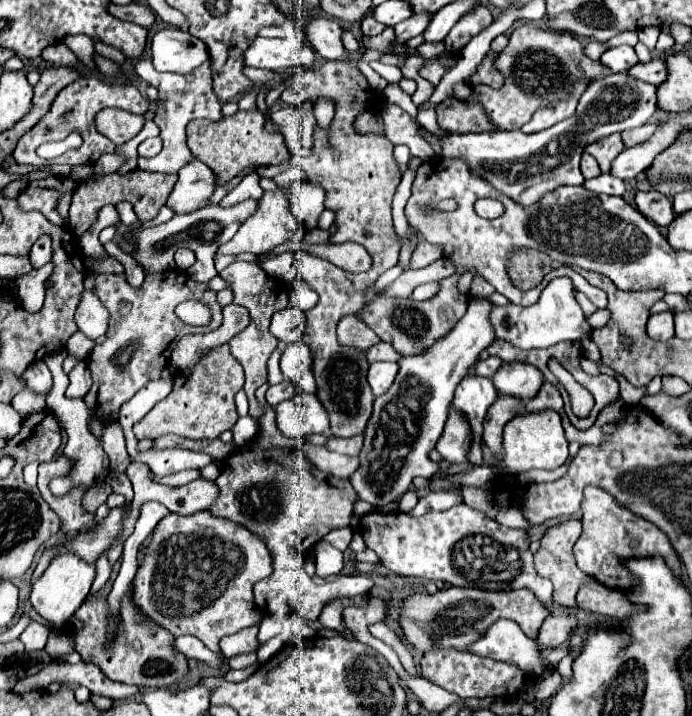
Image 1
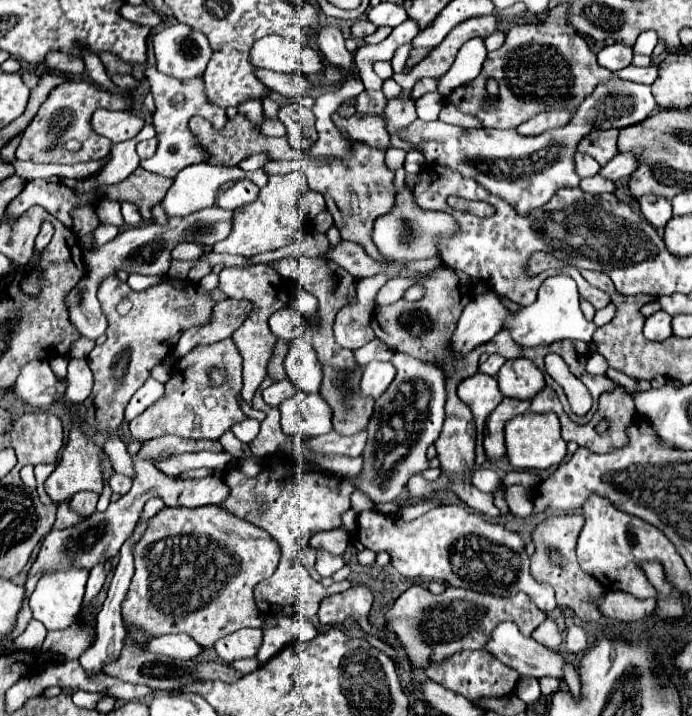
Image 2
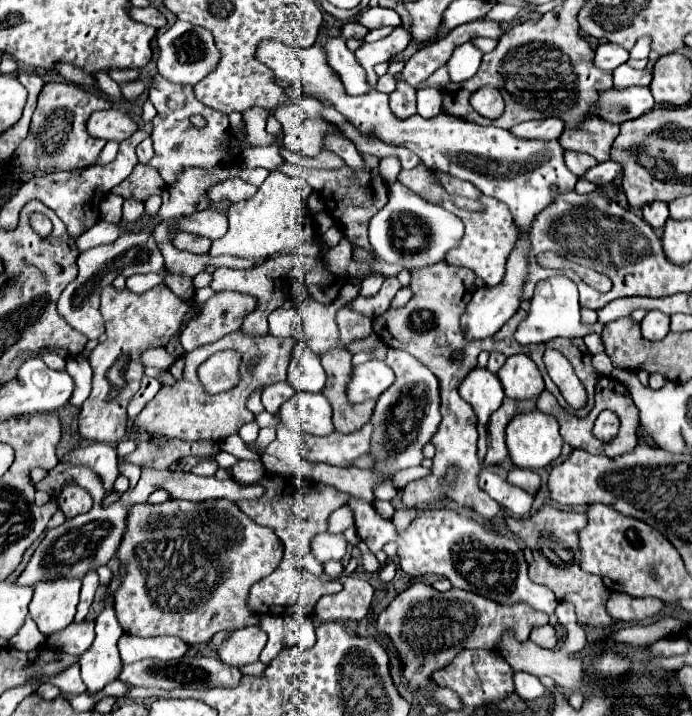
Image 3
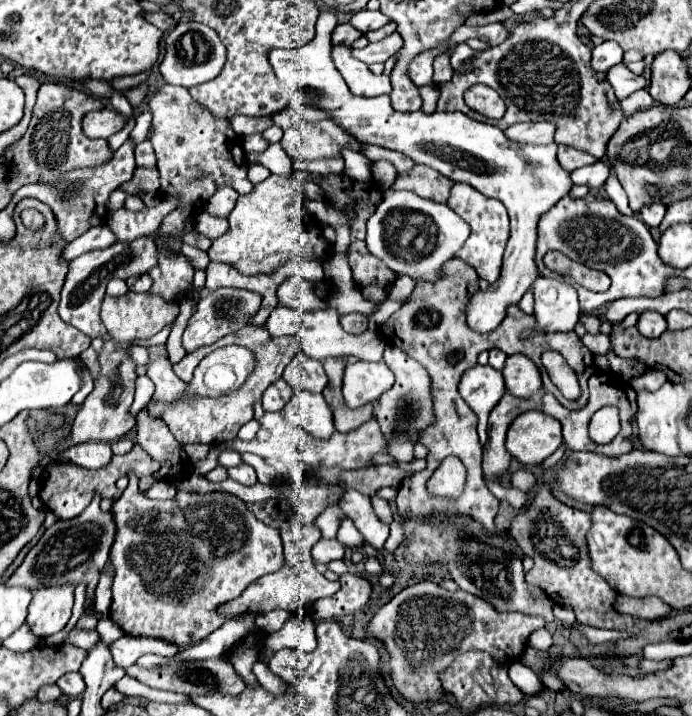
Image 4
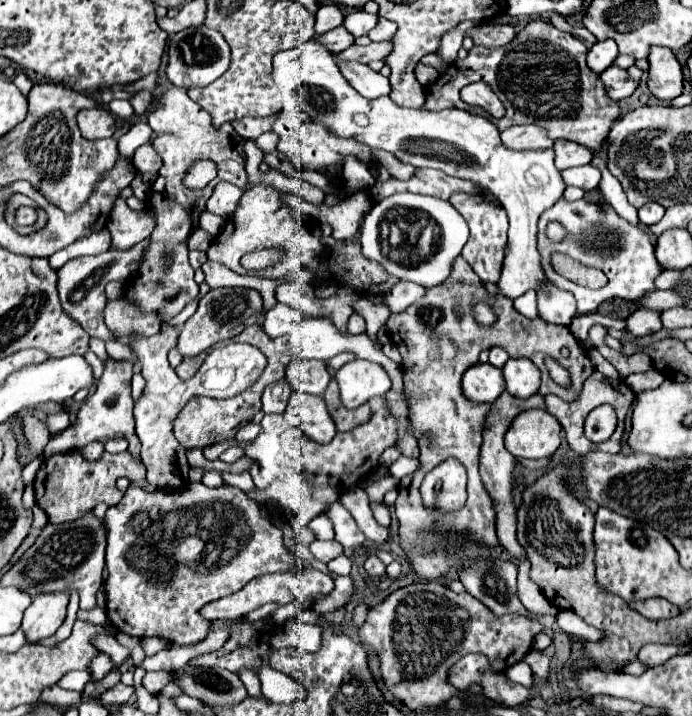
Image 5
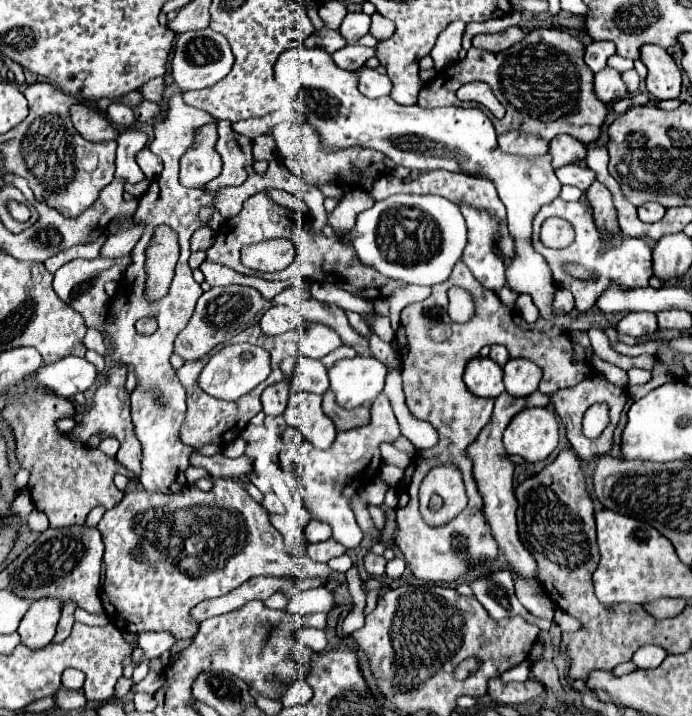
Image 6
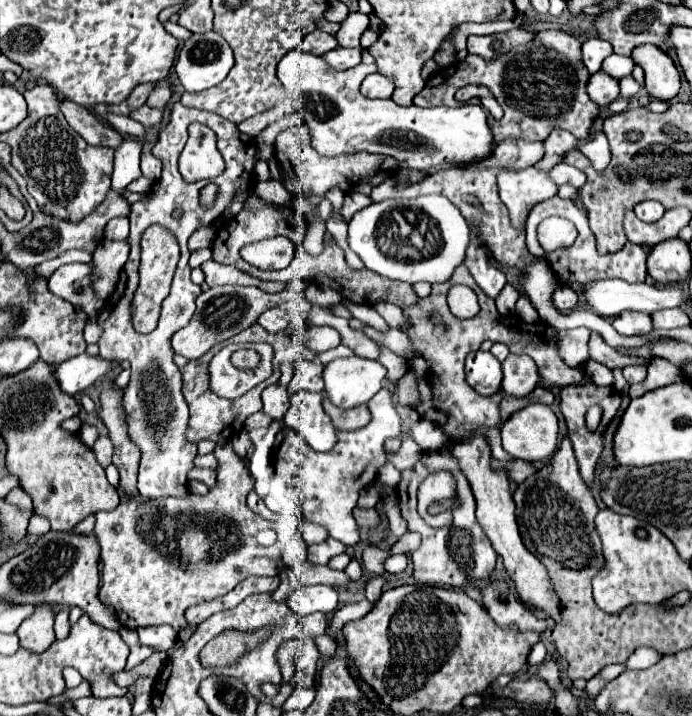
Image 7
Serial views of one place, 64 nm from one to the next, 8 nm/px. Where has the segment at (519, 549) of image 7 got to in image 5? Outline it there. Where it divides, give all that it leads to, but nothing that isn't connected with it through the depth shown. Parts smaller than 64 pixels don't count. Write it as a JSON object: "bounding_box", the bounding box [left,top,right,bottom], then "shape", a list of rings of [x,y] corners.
{"bounding_box":[480,392,544,562],"shape":[[[502,392],[500,398],[492,404],[492,410],[486,418],[486,426],[482,432],[482,446],[480,446],[480,478],[484,482],[488,496],[492,498],[492,508],[496,514],[496,534],[498,534],[502,548],[508,550],[518,562],[526,560],[526,552],[516,540],[516,506],[514,506],[514,498],[512,498],[512,470],[514,470],[516,460],[504,448],[504,434],[506,434],[508,426],[512,424],[512,420],[520,412],[530,410],[530,408],[544,408],[544,396],[534,394],[526,400],[520,400],[520,398],[510,396],[508,392]]]}

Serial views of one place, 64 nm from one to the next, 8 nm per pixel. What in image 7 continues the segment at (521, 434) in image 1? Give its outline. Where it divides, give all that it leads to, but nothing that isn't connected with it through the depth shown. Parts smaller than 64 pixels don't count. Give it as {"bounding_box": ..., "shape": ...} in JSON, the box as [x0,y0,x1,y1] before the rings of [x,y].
{"bounding_box":[502,404,558,462],"shape":[[[534,404],[512,414],[502,426],[502,448],[528,462],[546,460],[558,444],[558,418],[550,406]]]}

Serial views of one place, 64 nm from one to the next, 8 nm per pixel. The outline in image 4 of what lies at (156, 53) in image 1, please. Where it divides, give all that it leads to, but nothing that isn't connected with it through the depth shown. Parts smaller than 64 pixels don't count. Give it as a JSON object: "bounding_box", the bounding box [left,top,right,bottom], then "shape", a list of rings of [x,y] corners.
{"bounding_box":[160,22,226,88],"shape":[[[200,22],[178,24],[172,32],[166,34],[164,42],[166,42],[166,56],[160,64],[160,72],[168,84],[194,88],[194,86],[214,80],[220,74],[220,70],[224,68],[226,46],[220,42],[218,34],[212,28],[208,28]]]}

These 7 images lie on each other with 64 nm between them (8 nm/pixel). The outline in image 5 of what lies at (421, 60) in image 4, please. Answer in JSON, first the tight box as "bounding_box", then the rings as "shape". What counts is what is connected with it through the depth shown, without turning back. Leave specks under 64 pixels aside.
{"bounding_box":[416,64,438,86],"shape":[[[418,64],[416,66],[416,78],[420,80],[422,86],[432,84],[432,80],[436,80],[436,76],[438,76],[438,70],[434,70],[430,66],[424,66],[424,64]]]}

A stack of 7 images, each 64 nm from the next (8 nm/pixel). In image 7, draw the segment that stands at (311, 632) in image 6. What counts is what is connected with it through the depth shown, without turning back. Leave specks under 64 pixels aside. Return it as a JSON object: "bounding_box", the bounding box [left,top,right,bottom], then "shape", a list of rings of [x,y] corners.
{"bounding_box":[316,634,336,658],"shape":[[[324,634],[324,636],[318,636],[316,638],[316,646],[318,646],[318,650],[320,650],[320,654],[324,656],[324,658],[332,658],[334,654],[336,654],[336,642],[328,636],[328,634]]]}

